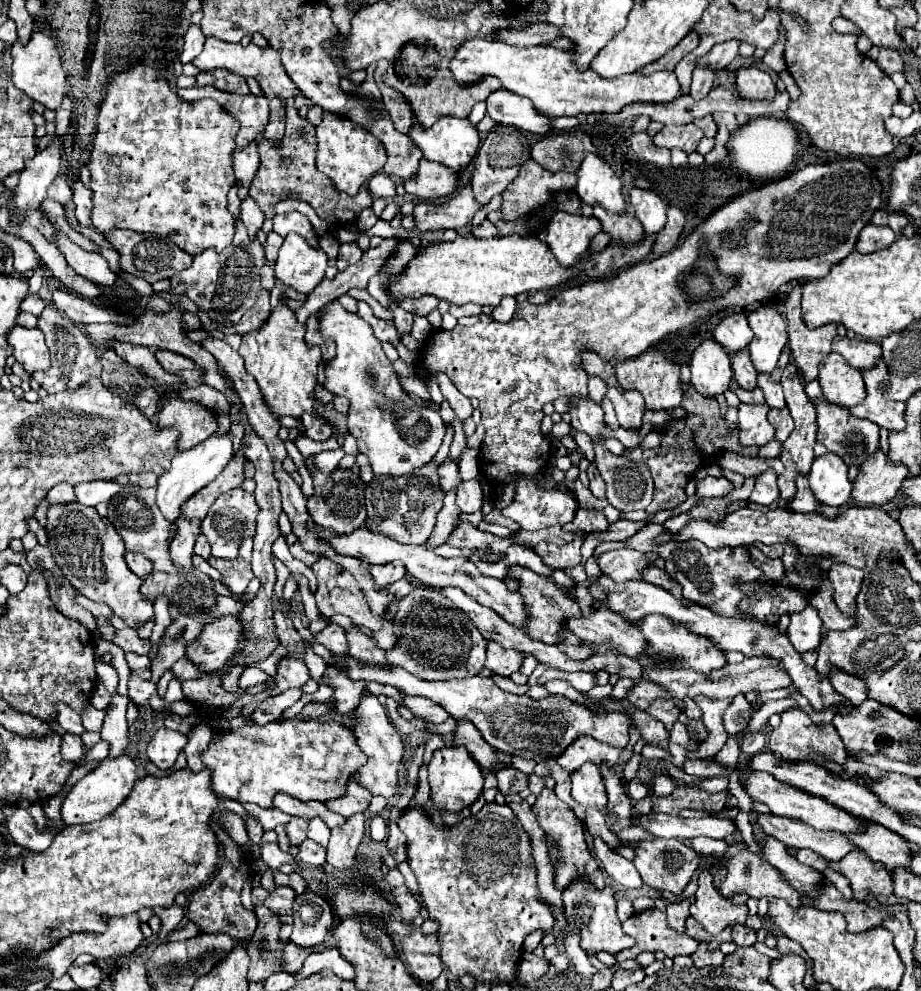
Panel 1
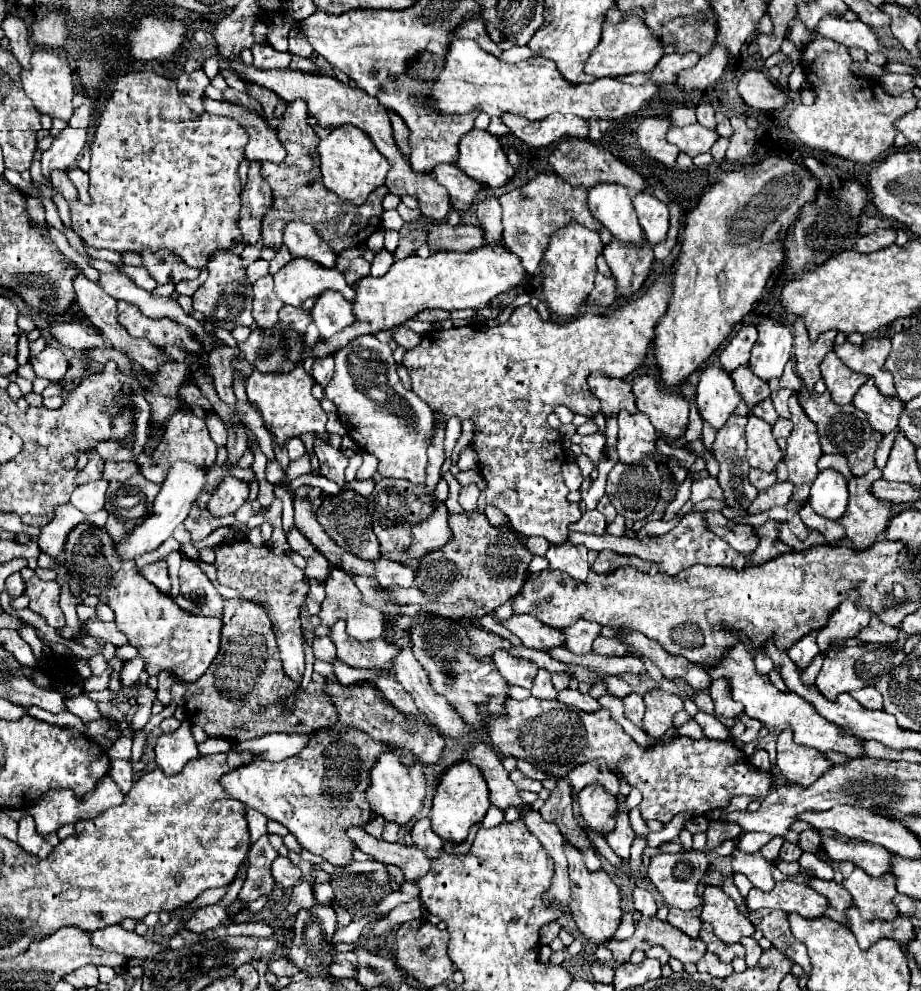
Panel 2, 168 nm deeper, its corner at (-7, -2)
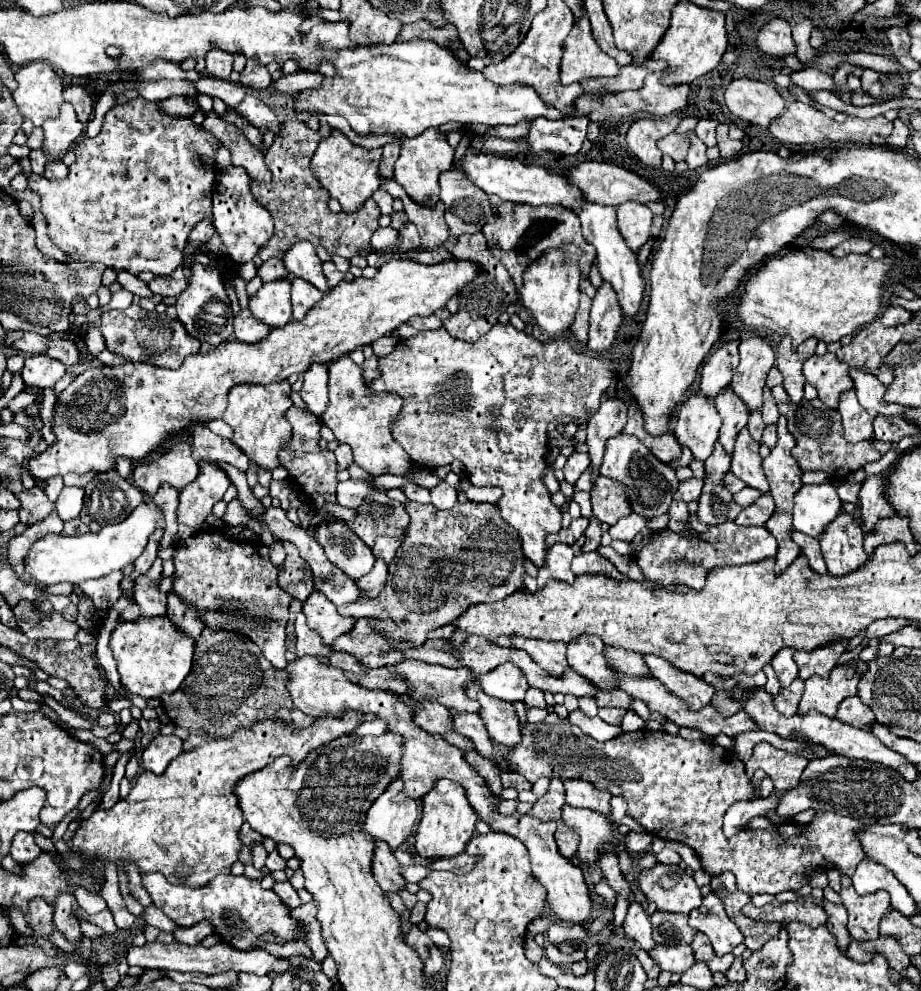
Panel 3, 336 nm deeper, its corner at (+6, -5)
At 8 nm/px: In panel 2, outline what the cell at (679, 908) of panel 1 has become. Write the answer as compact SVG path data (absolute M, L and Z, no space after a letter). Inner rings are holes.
M670 908L668 922L670 922L674 928L682 930L684 934L688 934L690 938L698 938L698 932L700 932L700 926L702 926L700 918L696 916L696 910L692 910L692 912L682 912L682 910L678 910L678 908Z

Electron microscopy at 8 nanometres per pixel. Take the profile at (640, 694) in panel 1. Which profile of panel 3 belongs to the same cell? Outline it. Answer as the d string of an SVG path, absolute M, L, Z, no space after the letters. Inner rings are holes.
M605 707L605 709L599 709L597 713L605 723L611 723L611 725L621 725L621 719L625 715L625 709L613 709L613 707Z

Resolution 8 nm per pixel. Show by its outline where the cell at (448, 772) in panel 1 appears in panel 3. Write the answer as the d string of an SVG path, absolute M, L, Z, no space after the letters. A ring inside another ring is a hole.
M441 779L423 799L423 813L415 835L415 853L425 859L455 857L465 851L465 845L473 837L475 825L477 813L473 813L473 807L465 797L465 789L461 789L461 785L449 779Z

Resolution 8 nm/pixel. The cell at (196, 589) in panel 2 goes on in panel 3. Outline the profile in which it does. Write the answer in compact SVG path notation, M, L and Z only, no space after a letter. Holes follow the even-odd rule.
M169 593L169 605L167 605L167 617L185 633L187 637L197 639L203 631L203 623L199 621L199 613L193 607L187 607L175 593Z

